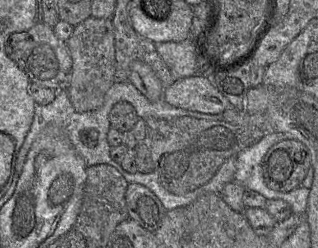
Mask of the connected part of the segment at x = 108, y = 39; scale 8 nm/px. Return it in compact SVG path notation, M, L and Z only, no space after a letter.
M90 16L73 27L73 32L66 41L72 59L71 80L66 91L76 112L94 111L103 105L106 92L115 82L114 41L111 18Z

